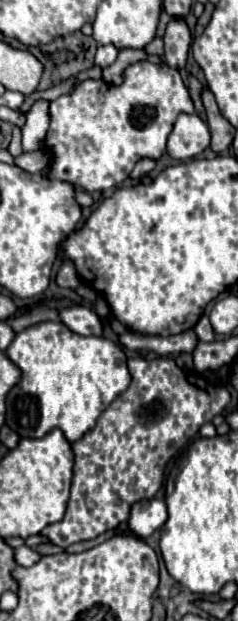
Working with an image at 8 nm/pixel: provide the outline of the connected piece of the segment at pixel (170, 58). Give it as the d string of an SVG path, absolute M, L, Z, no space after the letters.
M173 17L167 23L165 31L165 63L171 67L183 67L187 59L187 51L191 45L191 31L185 21L179 21L179 17Z

